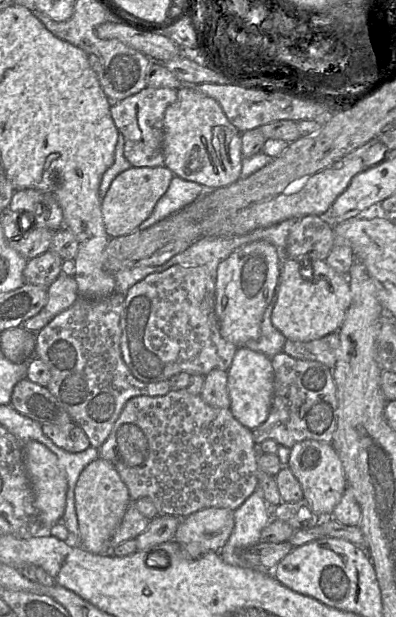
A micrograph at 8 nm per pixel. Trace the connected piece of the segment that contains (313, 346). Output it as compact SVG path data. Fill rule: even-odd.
M337 332L308 342L286 340L283 352L292 358L319 362L334 369L339 355L340 339Z

